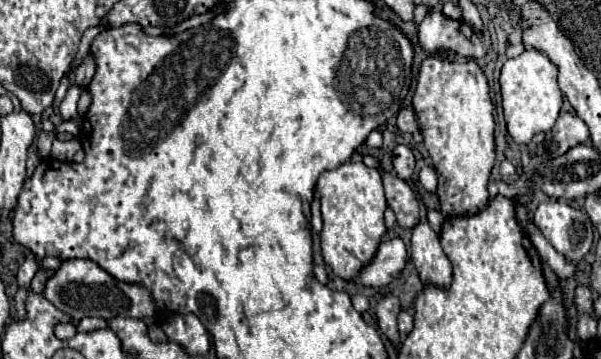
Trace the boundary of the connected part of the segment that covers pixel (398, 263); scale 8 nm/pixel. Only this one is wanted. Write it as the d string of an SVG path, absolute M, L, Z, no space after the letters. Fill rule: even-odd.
M401 238L385 240L381 242L373 262L361 270L357 280L363 286L375 286L375 288L387 286L403 272L405 264L407 264L405 242Z

